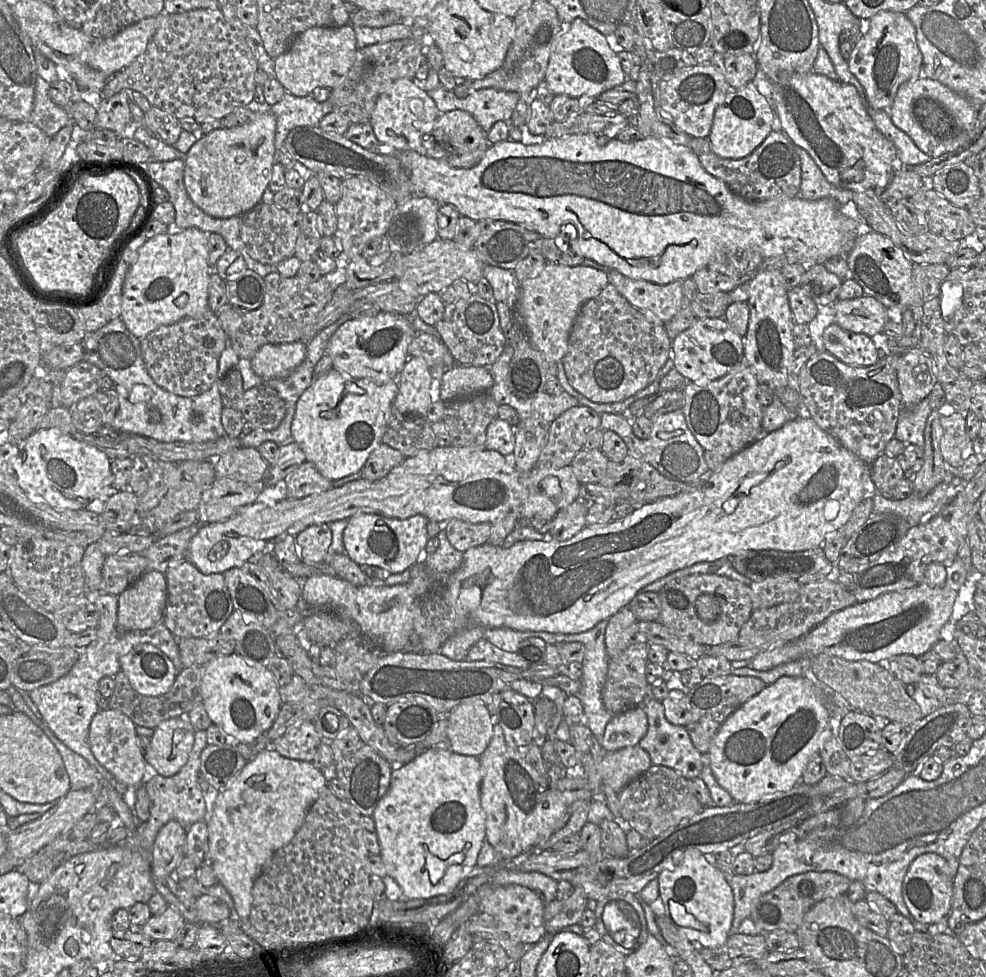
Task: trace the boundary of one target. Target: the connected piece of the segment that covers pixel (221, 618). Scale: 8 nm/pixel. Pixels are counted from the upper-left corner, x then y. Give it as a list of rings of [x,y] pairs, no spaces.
[[[184,560],[164,574],[167,601],[163,623],[177,638],[213,636],[234,610],[223,573],[203,574],[190,561]]]

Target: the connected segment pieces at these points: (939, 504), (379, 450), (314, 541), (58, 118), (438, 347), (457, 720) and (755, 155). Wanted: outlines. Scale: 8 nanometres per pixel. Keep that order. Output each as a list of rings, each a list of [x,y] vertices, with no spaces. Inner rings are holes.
[[[949,469],[946,479],[925,497],[918,497],[912,493],[903,500],[888,500],[876,489],[873,496],[873,513],[893,513],[904,518],[913,527],[927,521],[955,496],[956,490],[953,487]]]
[[[380,443],[371,453],[360,471],[361,478],[376,481],[385,477],[393,468],[400,465],[405,456],[385,443]]]
[[[326,523],[309,526],[298,533],[295,538],[301,561],[305,563],[321,563],[330,553],[332,531]]]
[[[38,75],[35,86],[33,110],[29,121],[52,138],[63,127],[74,123],[63,107],[57,106],[49,97],[50,83]]]
[[[416,333],[408,346],[408,355],[424,358],[430,368],[437,364],[448,368],[458,364],[444,342],[428,333]]]
[[[481,701],[456,706],[448,714],[447,745],[455,753],[479,757],[493,736],[494,719]]]
[[[771,131],[762,144],[741,159],[726,159],[711,149],[707,138],[692,137],[689,148],[698,157],[706,172],[723,181],[737,196],[750,202],[786,200],[798,197],[801,183],[801,162],[795,145],[782,131]]]

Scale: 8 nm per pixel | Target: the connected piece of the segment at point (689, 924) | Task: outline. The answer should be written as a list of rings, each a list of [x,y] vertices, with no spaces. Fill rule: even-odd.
[[[695,849],[685,851],[681,861],[663,870],[657,880],[665,917],[679,933],[703,948],[716,948],[726,942],[734,914],[732,888],[721,871],[711,865],[702,852]]]

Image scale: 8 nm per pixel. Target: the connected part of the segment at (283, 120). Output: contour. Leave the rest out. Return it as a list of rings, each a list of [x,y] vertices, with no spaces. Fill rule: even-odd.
[[[287,91],[278,103],[269,108],[276,117],[275,163],[277,151],[281,149],[287,135],[293,128],[318,126],[321,119],[334,109],[330,100],[317,102],[312,95],[298,97]]]

